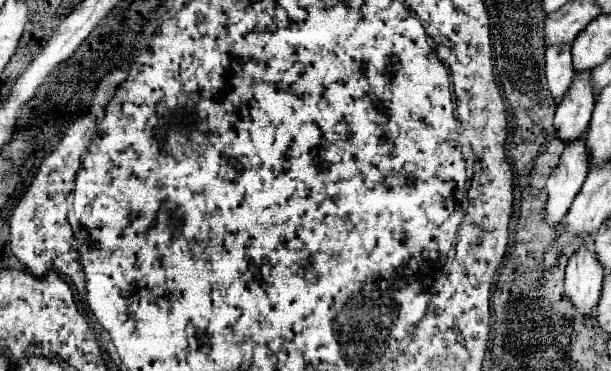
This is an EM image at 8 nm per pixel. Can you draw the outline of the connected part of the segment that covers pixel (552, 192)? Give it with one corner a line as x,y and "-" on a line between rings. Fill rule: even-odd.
586,139
568,141
558,167
552,171
548,179
548,203
546,203
546,221
560,223
564,213
568,213
576,193
580,193
584,179
590,171
590,153
586,147

